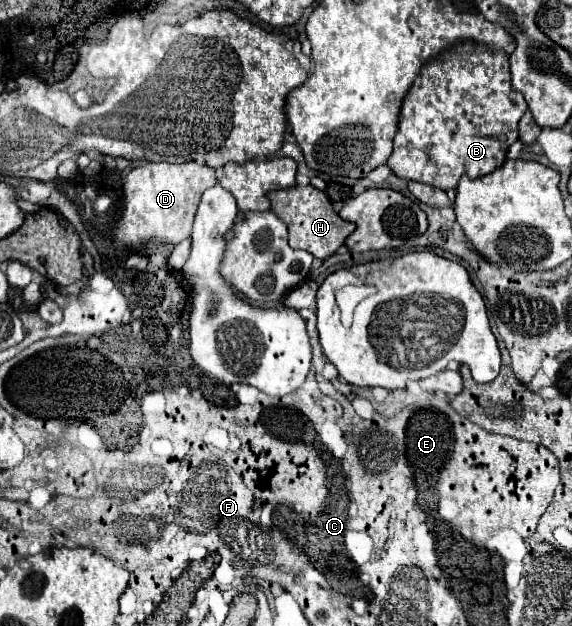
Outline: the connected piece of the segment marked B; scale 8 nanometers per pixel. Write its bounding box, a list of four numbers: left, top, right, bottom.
[388,39,528,191]

